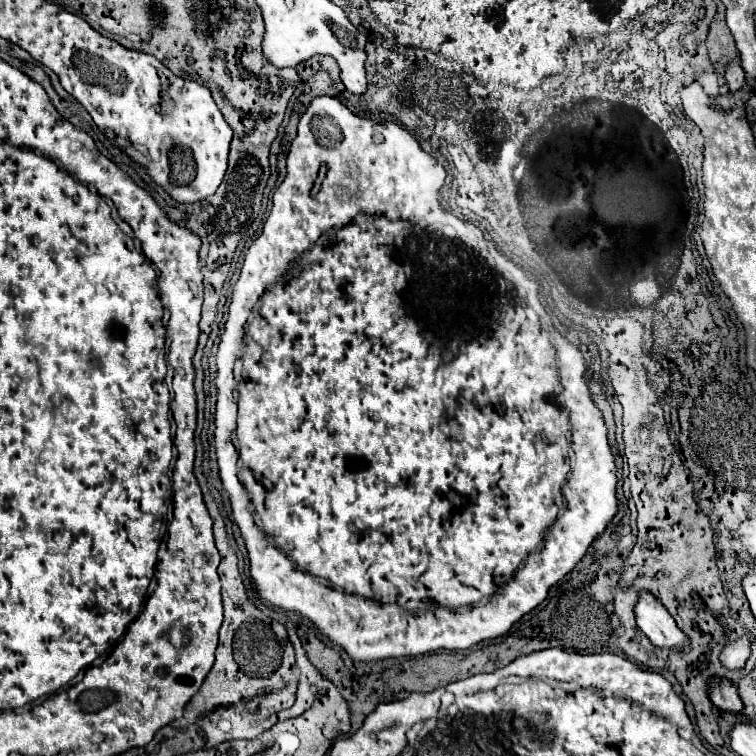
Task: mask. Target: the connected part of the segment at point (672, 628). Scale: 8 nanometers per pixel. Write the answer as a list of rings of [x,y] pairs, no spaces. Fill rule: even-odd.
[[[642,590],[638,594],[638,602],[634,606],[634,616],[638,628],[650,638],[650,642],[658,648],[682,648],[686,646],[686,636],[676,626],[670,612],[662,606],[662,602]]]

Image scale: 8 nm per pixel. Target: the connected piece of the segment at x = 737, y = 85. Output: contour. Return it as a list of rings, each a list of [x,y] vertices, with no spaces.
[[[732,62],[732,64],[726,68],[724,78],[726,78],[726,84],[728,84],[730,92],[738,92],[738,90],[744,86],[744,82],[746,82],[744,70],[742,70],[742,66],[740,66],[738,62]]]

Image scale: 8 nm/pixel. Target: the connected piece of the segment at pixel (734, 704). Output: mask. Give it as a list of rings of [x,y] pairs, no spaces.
[[[718,676],[710,678],[710,700],[720,710],[728,710],[734,714],[740,714],[742,700],[738,696],[736,686],[730,680],[722,680]]]

